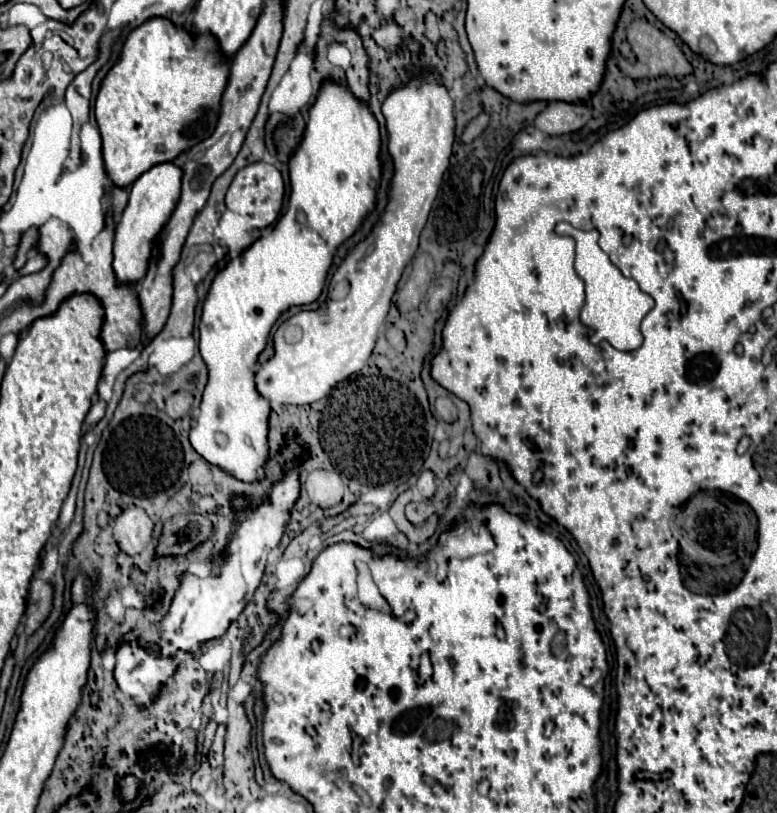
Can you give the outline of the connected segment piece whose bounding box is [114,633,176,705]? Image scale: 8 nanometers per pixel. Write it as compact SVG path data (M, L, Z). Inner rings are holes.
M128 633L118 647L114 677L118 687L132 697L134 703L144 705L160 691L160 683L174 675L176 665L162 651L152 655L142 647L132 647L132 639L134 635Z

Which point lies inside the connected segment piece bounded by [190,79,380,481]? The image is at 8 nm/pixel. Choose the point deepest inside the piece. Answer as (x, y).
(330, 172)

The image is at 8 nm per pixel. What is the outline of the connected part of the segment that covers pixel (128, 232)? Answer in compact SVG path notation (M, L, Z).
M162 163L160 167L152 167L146 171L130 191L130 201L116 225L116 239L114 239L114 271L122 283L138 281L144 277L148 269L150 249L156 241L160 229L170 219L174 205L180 195L180 177L182 171L174 163Z

